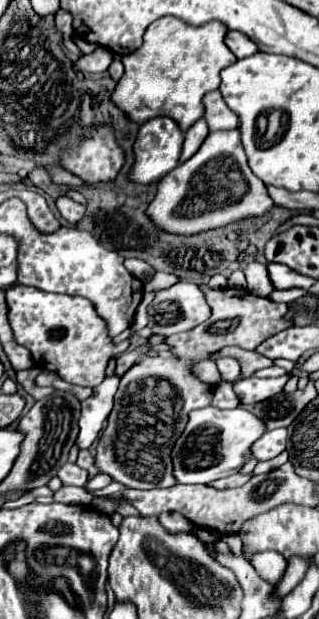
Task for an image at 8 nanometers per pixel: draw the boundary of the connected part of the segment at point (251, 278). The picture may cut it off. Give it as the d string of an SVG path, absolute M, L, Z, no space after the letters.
M250 261L242 267L244 275L246 275L246 281L248 281L248 291L250 293L256 293L258 297L266 297L274 291L270 279L268 279L268 271L266 271L266 265L262 263L256 263L256 261Z

